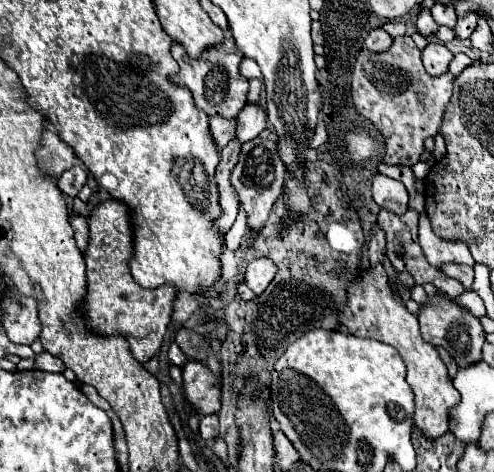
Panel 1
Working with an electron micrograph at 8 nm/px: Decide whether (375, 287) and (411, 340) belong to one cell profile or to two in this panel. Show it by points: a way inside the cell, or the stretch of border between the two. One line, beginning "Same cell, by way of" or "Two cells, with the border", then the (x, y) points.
Same cell, by way of (390, 325)

